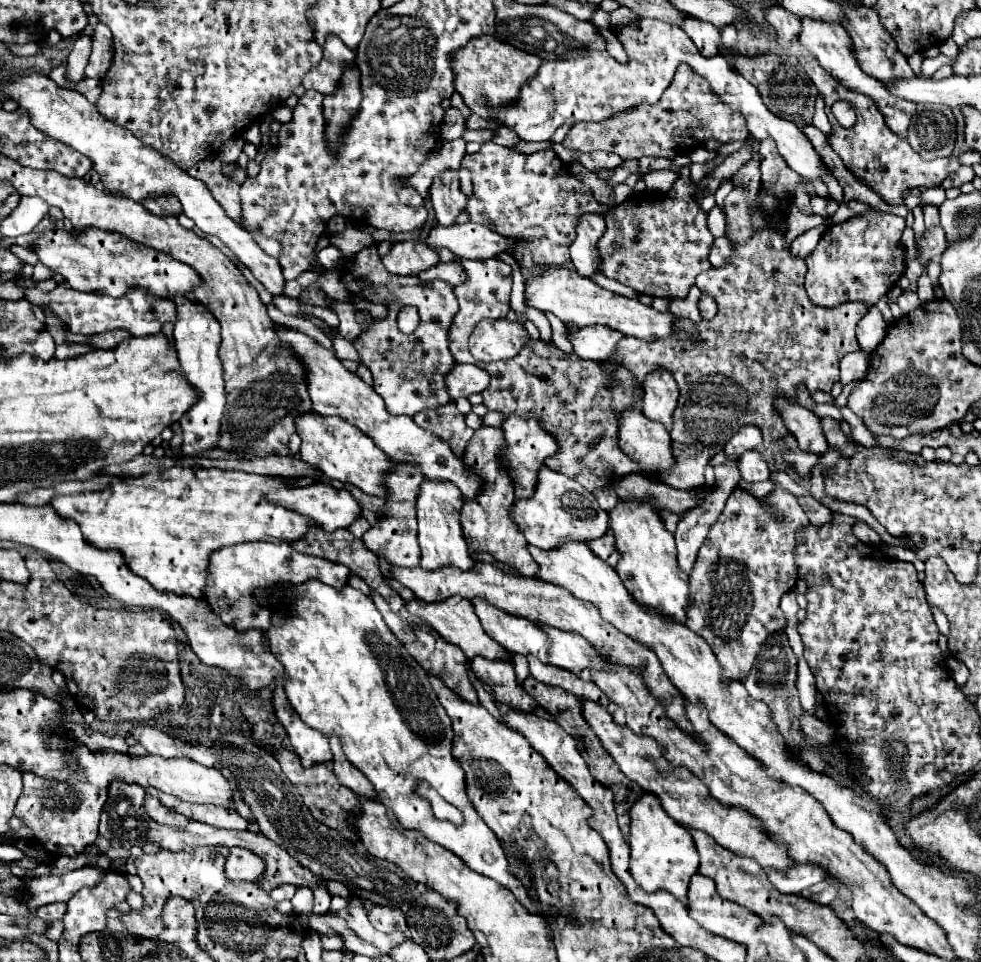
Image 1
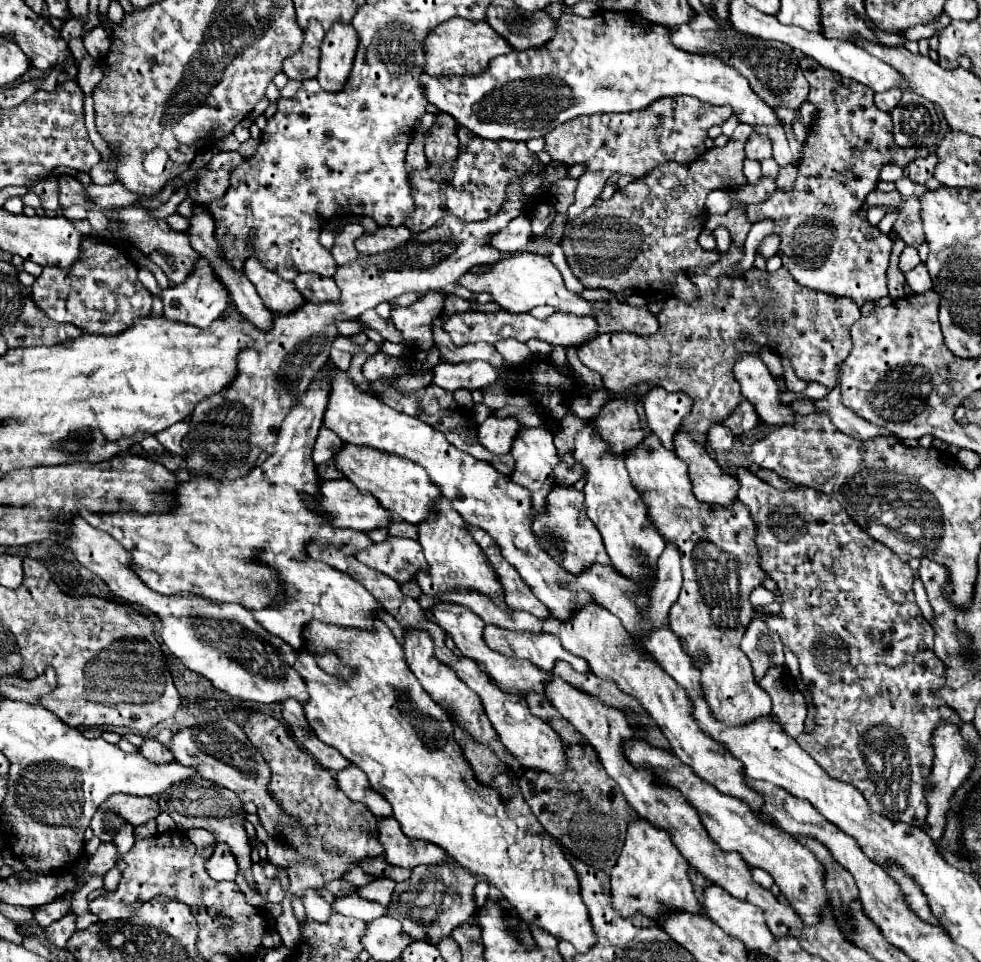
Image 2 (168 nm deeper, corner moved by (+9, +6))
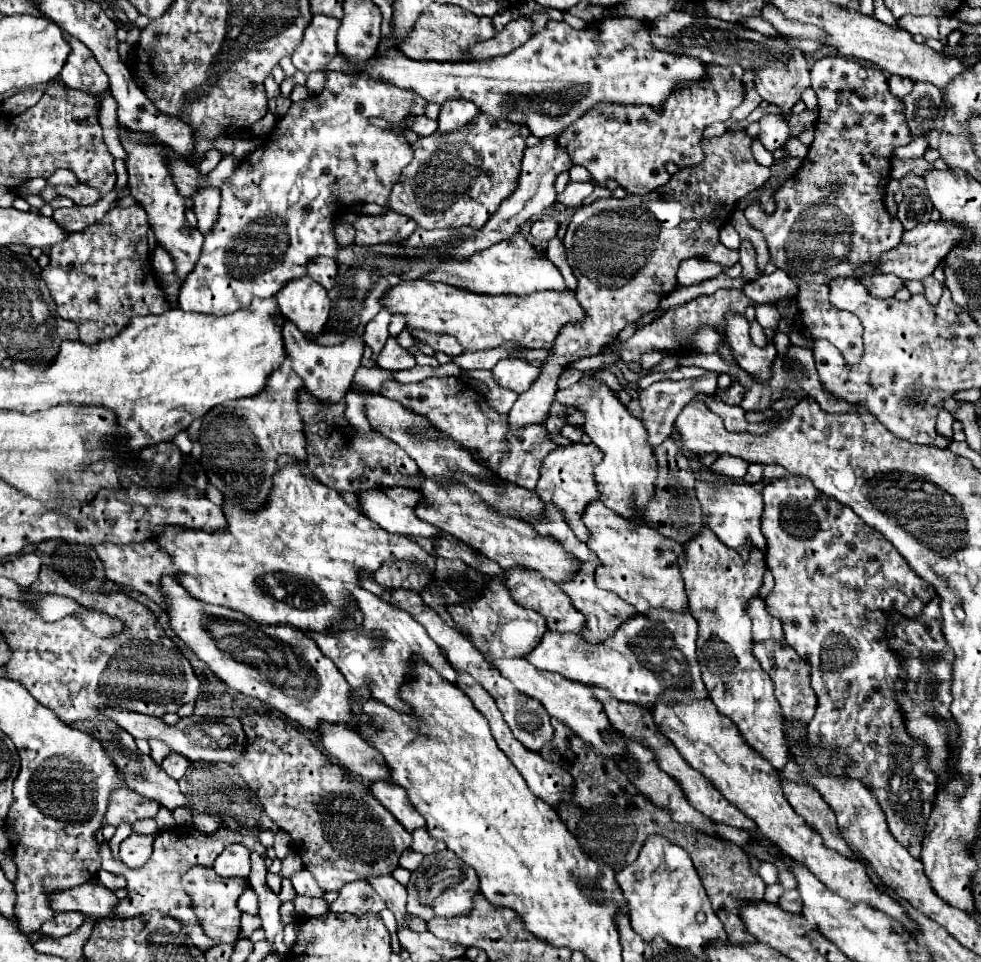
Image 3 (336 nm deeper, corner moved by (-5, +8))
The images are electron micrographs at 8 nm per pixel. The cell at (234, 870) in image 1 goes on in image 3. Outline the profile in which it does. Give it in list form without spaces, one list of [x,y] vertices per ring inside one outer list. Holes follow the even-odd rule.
[[[229,845],[213,863],[213,871],[219,877],[247,877],[249,869],[249,851],[243,845]]]

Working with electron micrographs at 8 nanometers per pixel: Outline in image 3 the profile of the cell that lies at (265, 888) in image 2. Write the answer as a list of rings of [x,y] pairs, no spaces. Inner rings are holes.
[[[295,897],[295,911],[299,915],[305,915],[305,917],[321,917],[323,913],[327,915],[329,913],[329,905],[325,901],[325,909],[323,909],[323,903],[321,899],[309,899],[309,897]]]

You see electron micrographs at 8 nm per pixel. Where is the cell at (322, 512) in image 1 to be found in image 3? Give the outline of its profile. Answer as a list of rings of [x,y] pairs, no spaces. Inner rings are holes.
[[[387,489],[375,493],[357,493],[365,515],[391,535],[403,537],[441,537],[441,529],[421,521],[415,515],[415,507],[425,503],[423,493],[415,489]]]

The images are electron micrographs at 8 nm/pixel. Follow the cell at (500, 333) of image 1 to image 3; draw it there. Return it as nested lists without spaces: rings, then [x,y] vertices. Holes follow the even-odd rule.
[[[403,281],[381,297],[381,307],[395,313],[405,315],[407,329],[411,331],[425,331],[425,333],[439,333],[439,335],[453,335],[459,339],[465,351],[483,351],[501,347],[507,341],[519,343],[527,349],[551,349],[551,341],[559,335],[559,329],[567,325],[569,321],[579,321],[583,317],[583,309],[579,301],[575,299],[575,293],[571,289],[565,289],[563,293],[557,291],[537,291],[529,295],[483,295],[473,293],[467,289],[455,289],[443,283],[427,283],[427,281]]]

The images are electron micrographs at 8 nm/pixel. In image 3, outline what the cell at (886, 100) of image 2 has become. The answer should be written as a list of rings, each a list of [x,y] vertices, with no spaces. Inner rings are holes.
[[[891,77],[889,87],[891,87],[891,93],[895,93],[895,97],[903,99],[907,93],[911,93],[913,81],[909,77]]]

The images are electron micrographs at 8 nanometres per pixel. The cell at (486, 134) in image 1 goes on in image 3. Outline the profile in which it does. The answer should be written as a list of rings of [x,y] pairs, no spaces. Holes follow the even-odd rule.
[[[413,115],[413,117],[407,117],[407,127],[417,135],[431,135],[437,129],[437,121],[427,119],[425,115]]]

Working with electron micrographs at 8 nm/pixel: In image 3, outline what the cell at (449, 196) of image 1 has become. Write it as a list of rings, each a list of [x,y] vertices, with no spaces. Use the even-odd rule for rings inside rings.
[[[467,99],[445,101],[441,105],[441,113],[439,113],[439,119],[437,119],[439,131],[455,131],[455,129],[461,129],[477,113],[479,113],[479,109],[475,109],[475,105],[471,105],[471,101],[467,101]]]

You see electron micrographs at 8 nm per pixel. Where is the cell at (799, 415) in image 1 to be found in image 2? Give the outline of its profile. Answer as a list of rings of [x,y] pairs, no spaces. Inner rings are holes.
[[[747,355],[737,359],[733,371],[741,385],[743,397],[747,397],[755,405],[759,419],[775,427],[795,423],[793,409],[781,401],[777,381],[773,379],[773,375],[759,357]]]

